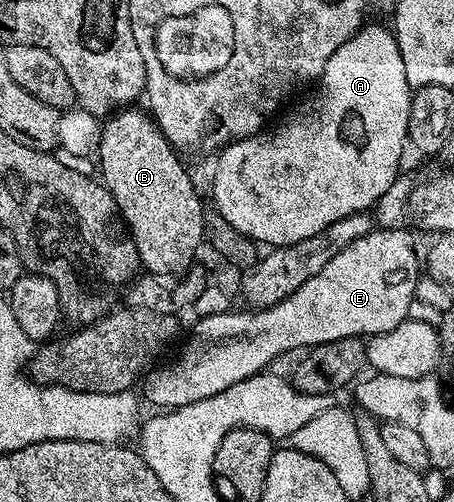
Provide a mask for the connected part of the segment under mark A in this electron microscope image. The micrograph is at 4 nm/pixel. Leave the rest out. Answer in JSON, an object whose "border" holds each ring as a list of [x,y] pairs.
{"border":[[[373,23],[363,25],[344,44],[336,47],[336,55],[332,55],[332,59],[328,59],[328,67],[324,67],[322,76],[316,82],[316,88],[318,90],[303,103],[302,110],[287,125],[280,126],[275,133],[263,131],[253,137],[231,140],[230,146],[219,155],[218,166],[214,169],[213,208],[218,209],[220,215],[224,215],[224,219],[228,219],[228,223],[232,223],[232,227],[236,227],[236,231],[244,231],[244,235],[248,235],[266,247],[300,243],[300,239],[308,239],[312,235],[332,227],[332,223],[344,219],[348,215],[373,210],[377,206],[378,200],[384,195],[384,191],[388,191],[388,187],[392,187],[392,183],[400,176],[398,164],[402,161],[402,145],[404,149],[404,142],[407,140],[406,132],[408,131],[412,90],[404,75],[404,59],[400,59],[400,47],[396,43],[393,32],[387,26],[385,29],[384,26],[373,25]]]}

